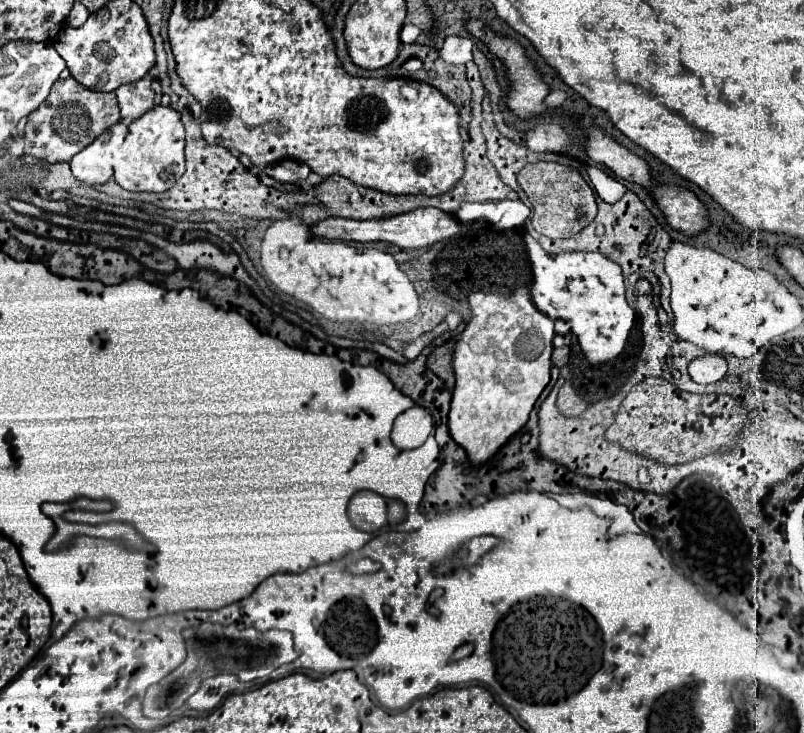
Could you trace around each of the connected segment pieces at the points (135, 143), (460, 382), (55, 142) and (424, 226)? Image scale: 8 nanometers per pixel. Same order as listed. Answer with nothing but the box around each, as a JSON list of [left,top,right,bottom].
[[111,106,185,192],[449,288,553,466],[25,78,121,164],[311,208,461,248]]

